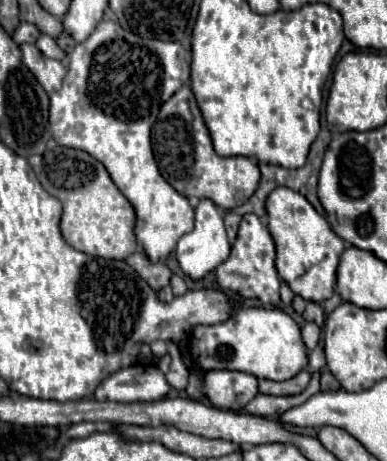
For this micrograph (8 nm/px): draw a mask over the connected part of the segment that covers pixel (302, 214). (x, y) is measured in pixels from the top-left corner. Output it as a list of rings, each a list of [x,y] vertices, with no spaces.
[[[279,186],[267,196],[265,202],[269,216],[269,232],[277,246],[277,272],[289,288],[311,302],[323,302],[333,294],[335,270],[345,242],[331,230],[329,222],[309,204],[309,200],[295,190]]]

